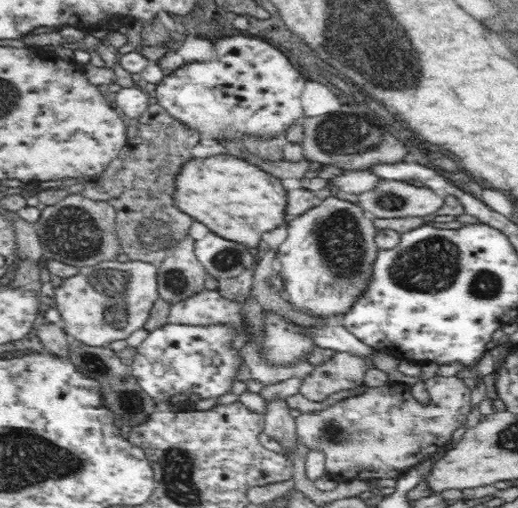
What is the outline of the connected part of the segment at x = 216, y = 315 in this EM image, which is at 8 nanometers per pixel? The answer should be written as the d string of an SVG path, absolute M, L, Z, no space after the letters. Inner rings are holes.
M205 289L191 299L174 304L167 316L172 324L209 325L216 321L234 321L244 324L240 304L223 298L218 290Z

